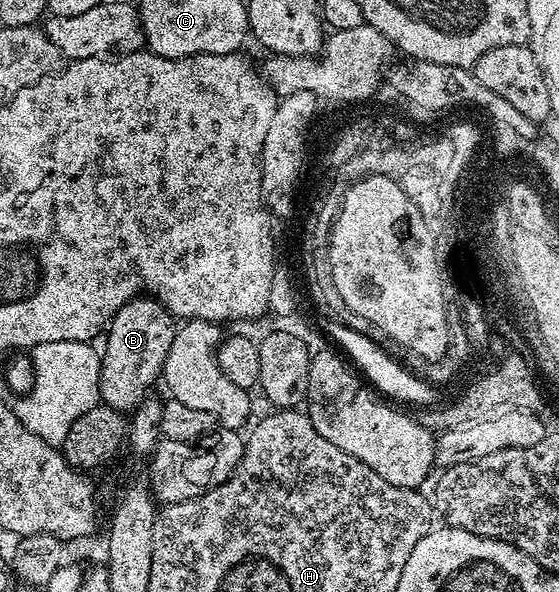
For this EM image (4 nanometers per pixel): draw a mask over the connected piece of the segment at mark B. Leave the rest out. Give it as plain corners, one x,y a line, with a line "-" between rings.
141,295
119,309
106,326
103,338
102,356
100,359
100,399
111,409
128,415
137,409
144,398
153,392
152,389
161,380
166,363
166,355
170,355
170,343
174,343
174,335
178,328
177,318
173,317
167,307
158,303
155,297

